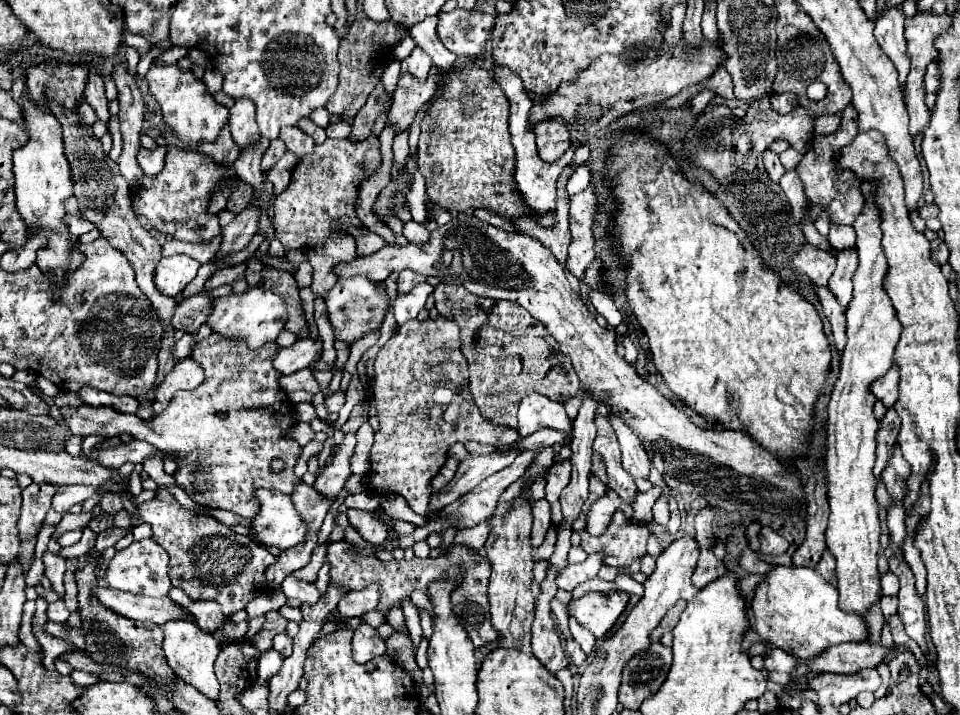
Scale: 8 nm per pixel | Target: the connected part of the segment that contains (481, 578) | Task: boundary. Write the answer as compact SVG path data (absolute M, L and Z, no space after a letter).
M346 541L334 543L328 549L330 559L330 585L342 585L344 589L364 589L366 585L378 581L380 583L380 605L378 611L386 615L386 611L392 605L400 605L404 597L410 595L414 589L426 591L426 585L434 579L448 579L448 581L460 581L456 591L452 593L454 601L454 611L458 619L462 621L464 629L468 631L472 643L476 649L482 649L488 643L498 641L498 631L492 629L490 623L490 605L488 605L488 579L490 579L490 563L482 555L472 555L466 545L456 545L452 547L446 555L438 557L428 557L428 559L418 559L414 557L412 561L408 559L392 559L392 561L382 561L378 557L358 557L358 553L346 553Z

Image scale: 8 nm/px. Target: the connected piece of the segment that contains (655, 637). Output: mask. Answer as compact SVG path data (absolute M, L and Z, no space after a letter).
M683 599L679 600L672 609L670 609L661 620L661 625L650 633L650 641L660 641L663 632L672 631L679 621L681 613L687 606L687 602Z

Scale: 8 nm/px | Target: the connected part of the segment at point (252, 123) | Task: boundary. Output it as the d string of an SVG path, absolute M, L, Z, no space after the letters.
M246 97L236 99L234 107L230 107L228 125L230 125L230 133L240 149L260 141L260 133L258 133L258 125L256 125L256 105L250 99L246 99Z

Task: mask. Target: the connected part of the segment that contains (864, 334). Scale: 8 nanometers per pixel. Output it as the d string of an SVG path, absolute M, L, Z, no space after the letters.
M864 183L862 193L866 197L866 205L862 213L854 221L856 229L856 249L860 265L854 275L854 297L850 301L850 307L846 309L846 321L848 321L848 345L842 353L840 361L840 375L832 389L830 403L828 403L828 439L826 439L826 473L828 473L828 499L830 499L830 519L826 529L826 545L830 553L836 557L836 573L838 573L838 591L840 591L840 609L854 611L864 615L870 605L878 601L880 595L880 577L876 559L880 553L880 519L878 519L878 503L876 503L876 479L872 475L872 467L876 461L876 433L880 429L878 419L874 415L874 395L870 393L872 381L882 377L892 367L894 349L898 343L898 337L902 333L902 327L898 325L898 319L894 317L894 307L890 305L890 299L886 297L886 291L882 289L882 277L886 275L886 257L882 253L882 231L878 221L878 209L874 207L874 183Z

